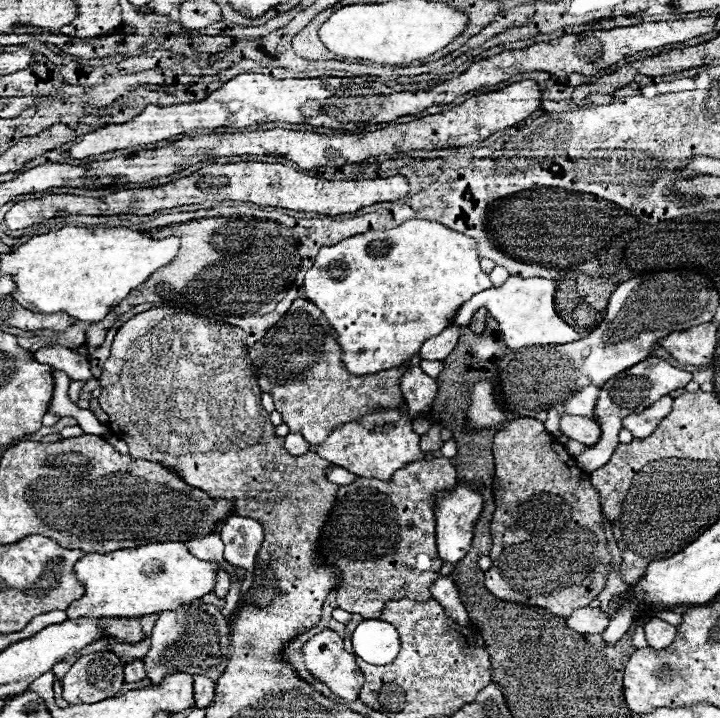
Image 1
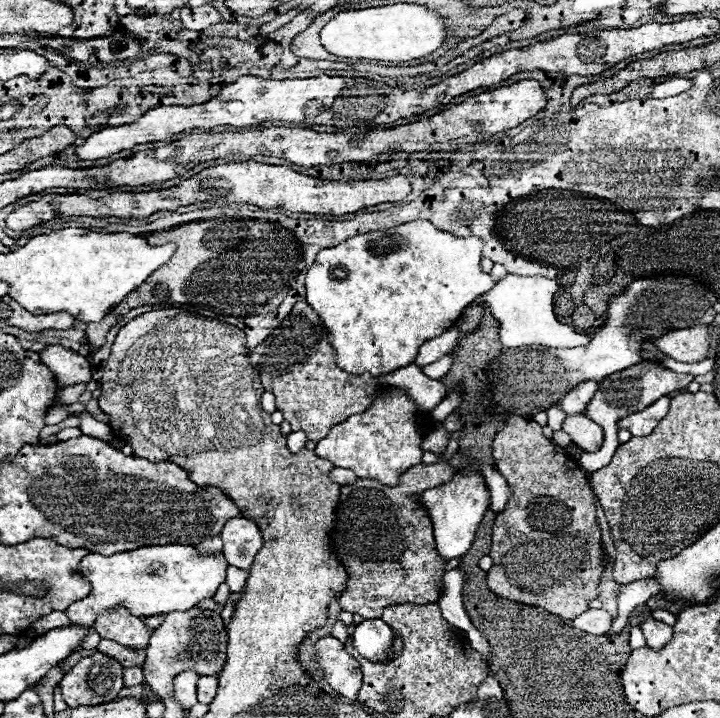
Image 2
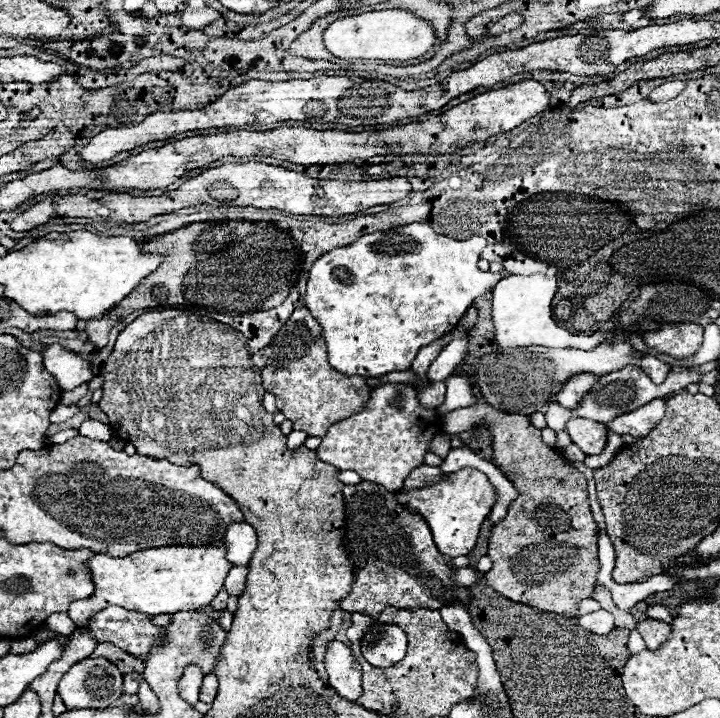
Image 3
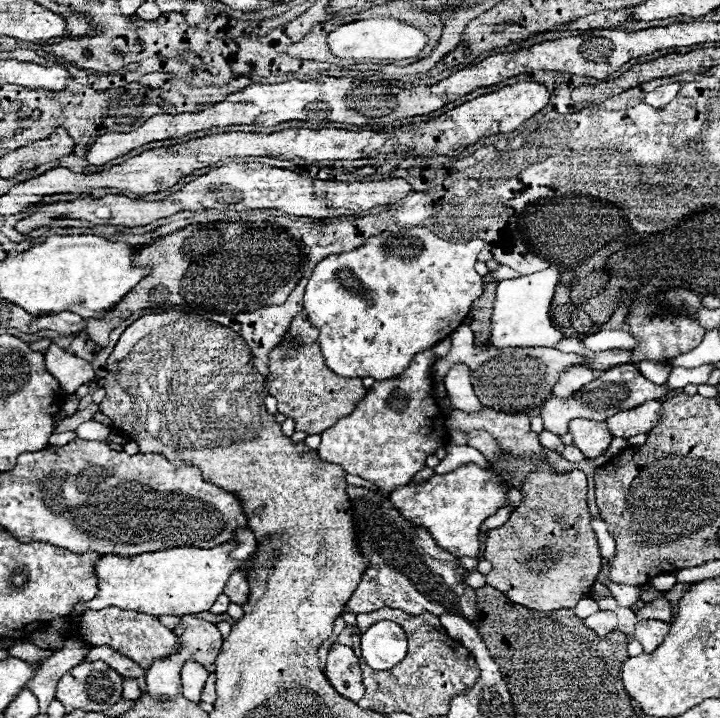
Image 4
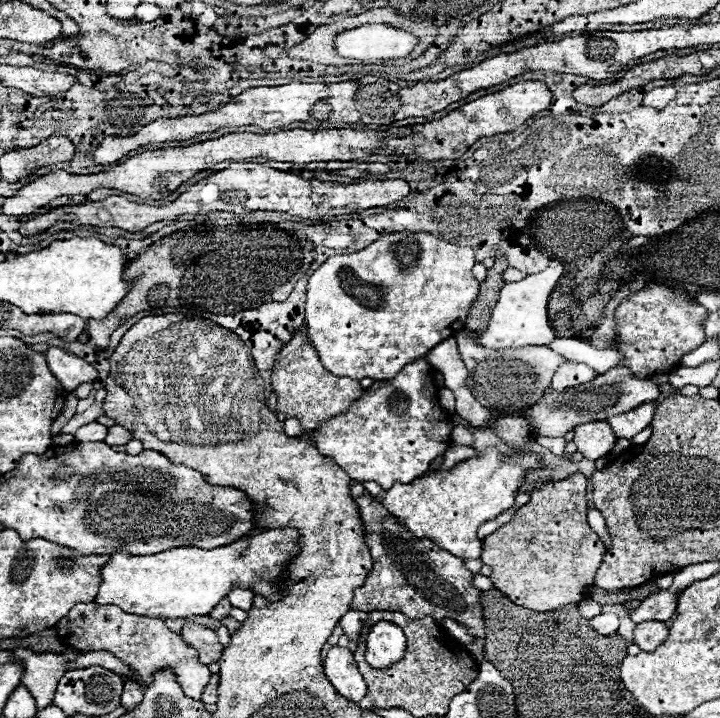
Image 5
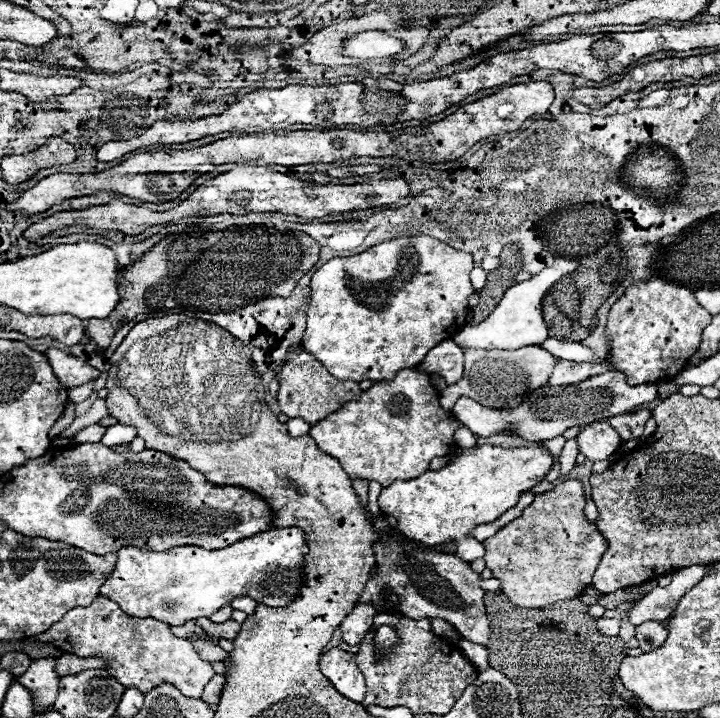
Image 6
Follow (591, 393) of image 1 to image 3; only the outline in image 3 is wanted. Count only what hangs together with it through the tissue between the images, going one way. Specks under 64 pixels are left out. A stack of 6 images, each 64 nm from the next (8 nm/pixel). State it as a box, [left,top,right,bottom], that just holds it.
[556,376,598,408]

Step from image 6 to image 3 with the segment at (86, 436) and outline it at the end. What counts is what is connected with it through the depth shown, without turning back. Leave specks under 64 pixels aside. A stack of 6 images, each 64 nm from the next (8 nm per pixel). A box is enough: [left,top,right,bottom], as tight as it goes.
[78,418,114,442]

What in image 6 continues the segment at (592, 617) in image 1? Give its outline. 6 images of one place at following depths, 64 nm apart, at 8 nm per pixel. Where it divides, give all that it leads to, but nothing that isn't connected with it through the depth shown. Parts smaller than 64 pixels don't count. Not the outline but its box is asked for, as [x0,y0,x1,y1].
[598,618,620,636]

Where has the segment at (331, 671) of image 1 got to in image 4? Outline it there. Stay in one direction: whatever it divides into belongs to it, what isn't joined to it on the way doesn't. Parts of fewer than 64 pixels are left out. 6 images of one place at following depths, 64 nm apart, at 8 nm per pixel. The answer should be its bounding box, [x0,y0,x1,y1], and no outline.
[326,644,364,702]

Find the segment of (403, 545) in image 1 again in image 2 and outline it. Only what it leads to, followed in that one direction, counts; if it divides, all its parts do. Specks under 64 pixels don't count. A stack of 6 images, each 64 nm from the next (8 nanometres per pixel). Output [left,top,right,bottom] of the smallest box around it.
[330,460,454,620]

